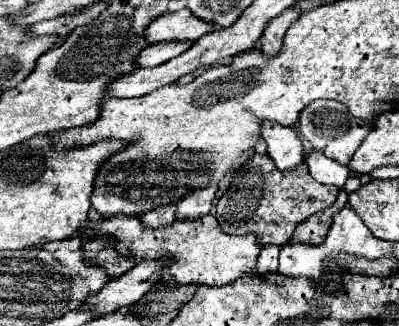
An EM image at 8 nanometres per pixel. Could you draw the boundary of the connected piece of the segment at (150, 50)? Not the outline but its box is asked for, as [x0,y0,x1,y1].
[139,41,191,67]

